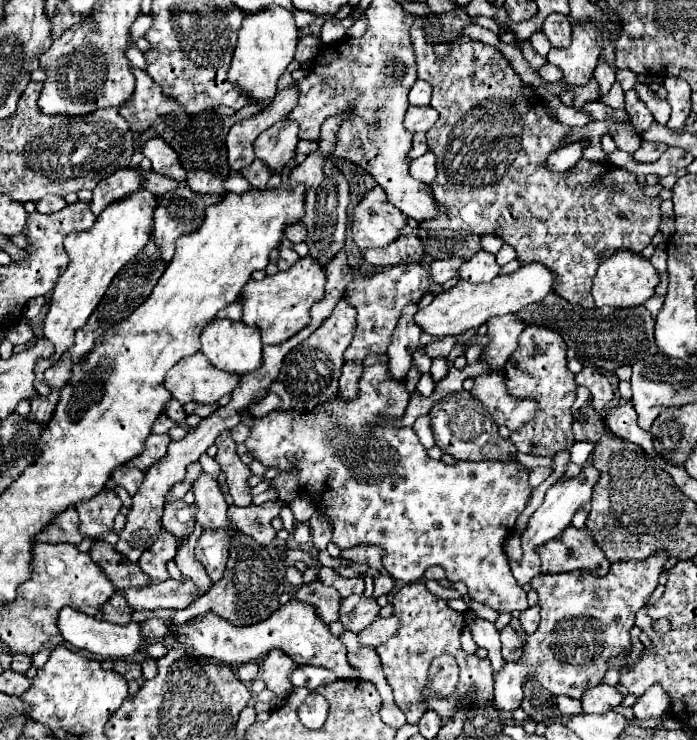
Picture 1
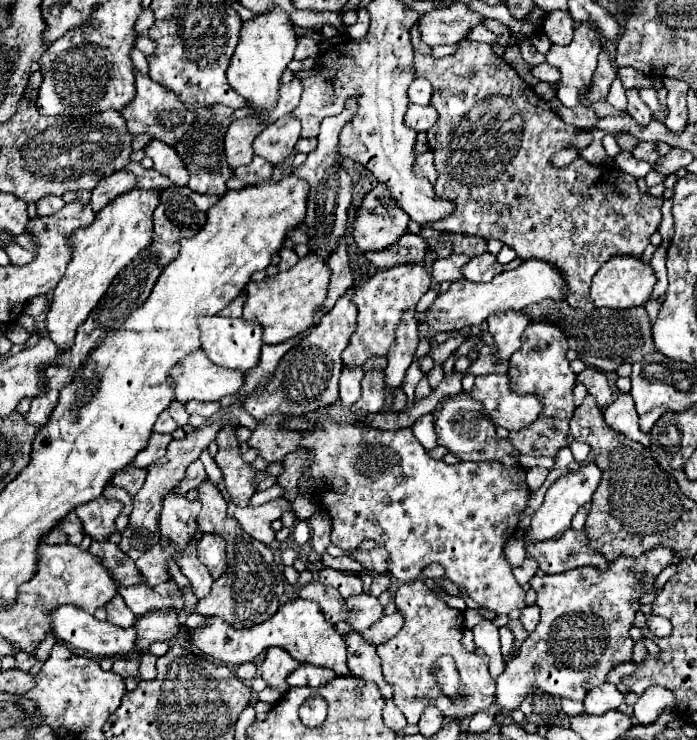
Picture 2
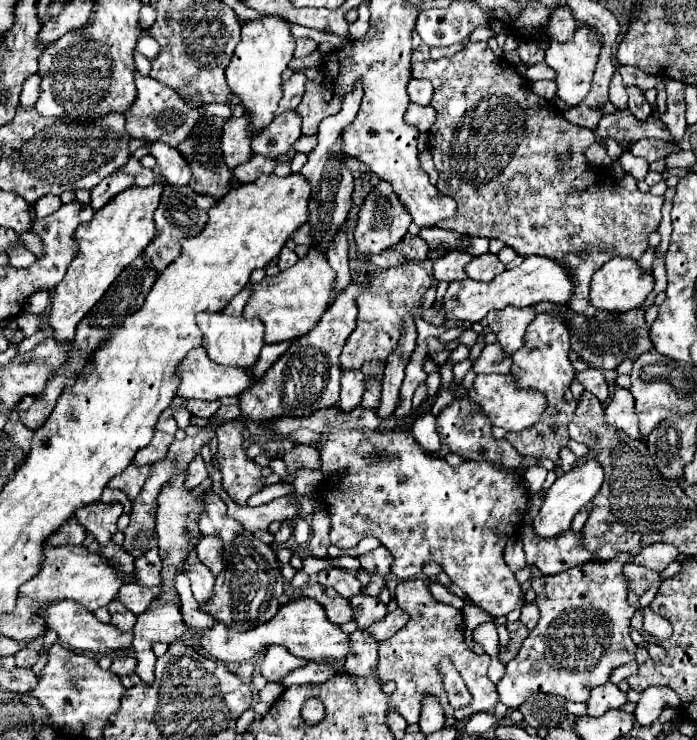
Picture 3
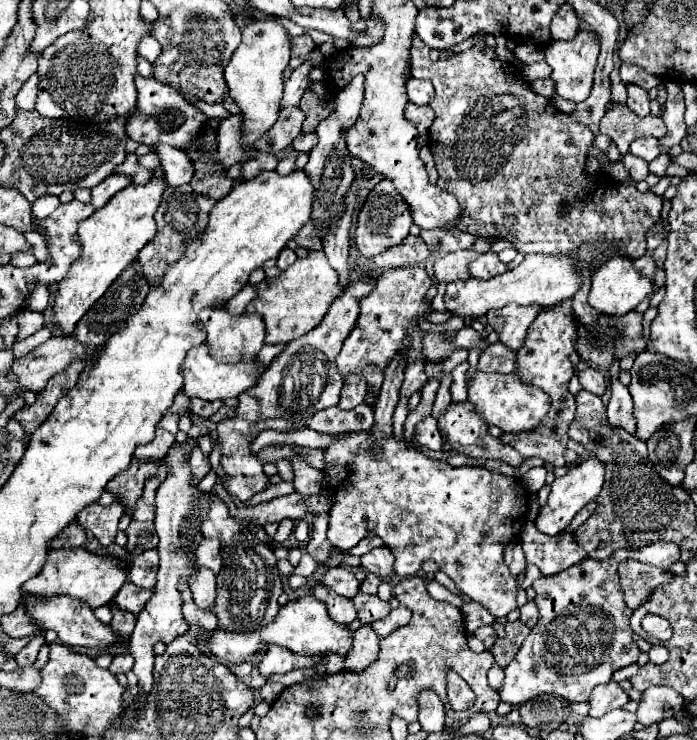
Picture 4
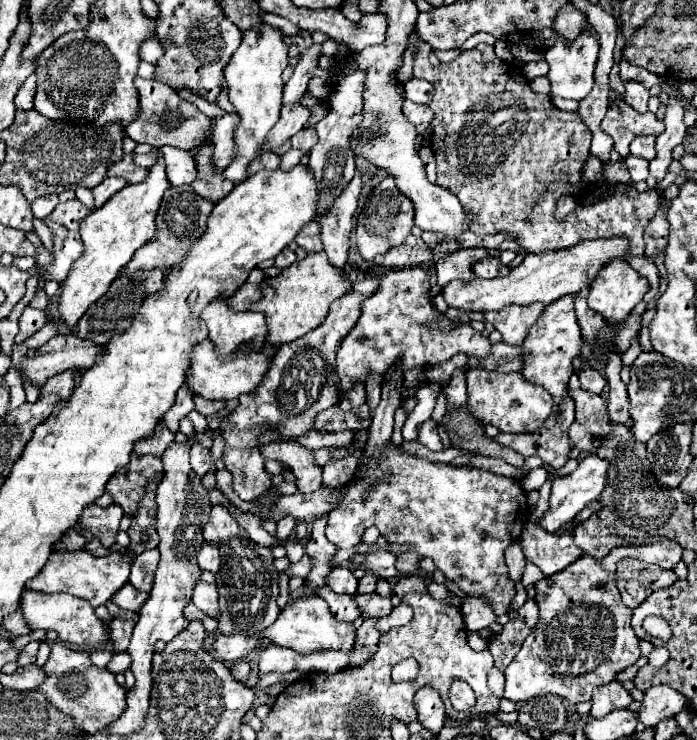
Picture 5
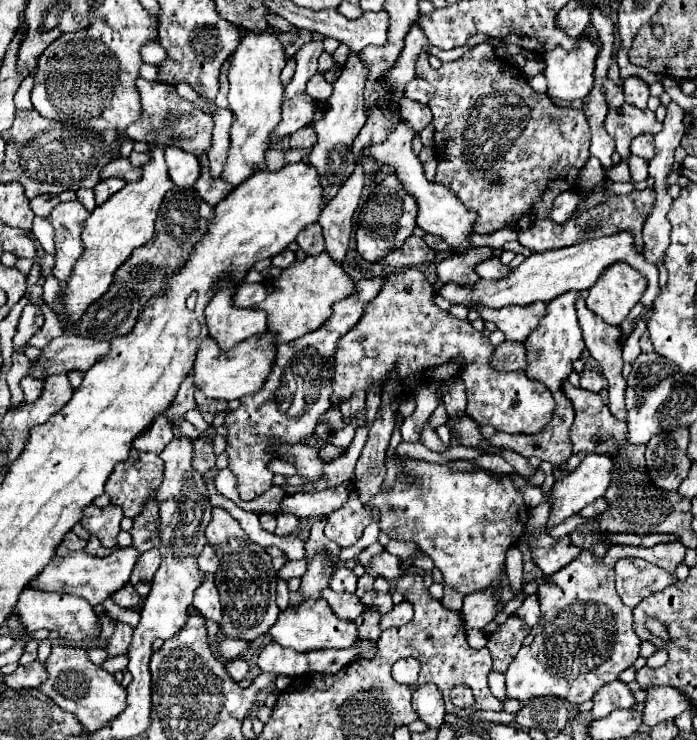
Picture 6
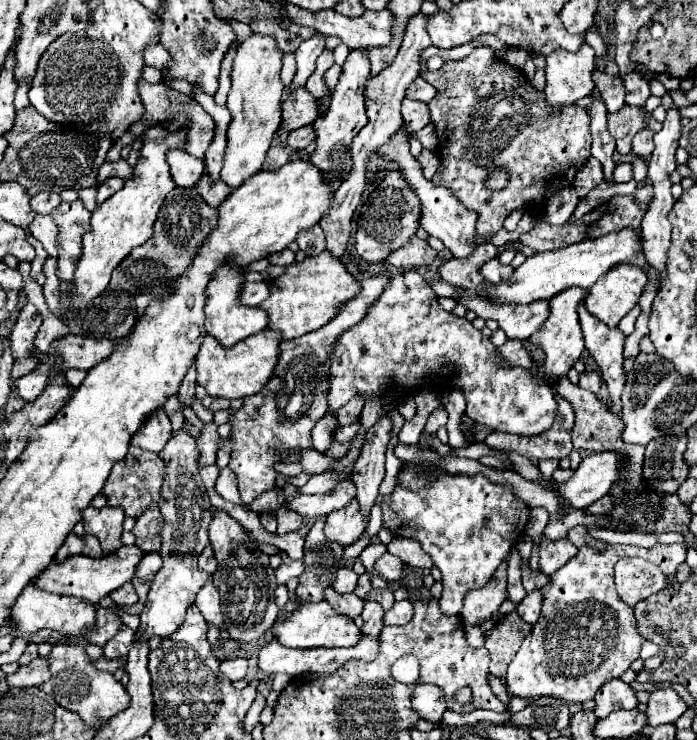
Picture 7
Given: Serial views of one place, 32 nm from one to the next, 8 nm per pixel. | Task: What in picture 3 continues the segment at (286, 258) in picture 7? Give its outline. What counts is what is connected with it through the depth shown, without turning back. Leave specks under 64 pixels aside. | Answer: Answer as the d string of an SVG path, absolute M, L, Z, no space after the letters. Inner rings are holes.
M282 248L280 256L278 256L278 268L280 268L280 270L286 270L286 268L290 268L292 264L296 264L296 260L298 260L298 256L296 256L292 250Z

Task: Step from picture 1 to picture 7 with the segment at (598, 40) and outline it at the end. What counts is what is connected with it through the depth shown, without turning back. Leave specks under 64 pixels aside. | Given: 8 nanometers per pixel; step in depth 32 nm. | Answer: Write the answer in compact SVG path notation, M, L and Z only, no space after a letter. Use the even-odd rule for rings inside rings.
M582 44L578 52L560 50L546 56L546 104L560 110L592 94L592 68L596 68L596 60L588 44Z

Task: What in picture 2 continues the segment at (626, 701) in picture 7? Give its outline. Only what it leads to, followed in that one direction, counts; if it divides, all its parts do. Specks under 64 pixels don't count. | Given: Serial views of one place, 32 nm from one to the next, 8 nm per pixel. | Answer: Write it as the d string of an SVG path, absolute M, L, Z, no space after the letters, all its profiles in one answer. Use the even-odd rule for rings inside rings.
M602 684L600 688L592 688L592 692L588 692L588 700L584 700L586 706L586 714L592 716L602 716L608 710L618 708L620 704L624 704L626 696L614 686L614 684Z

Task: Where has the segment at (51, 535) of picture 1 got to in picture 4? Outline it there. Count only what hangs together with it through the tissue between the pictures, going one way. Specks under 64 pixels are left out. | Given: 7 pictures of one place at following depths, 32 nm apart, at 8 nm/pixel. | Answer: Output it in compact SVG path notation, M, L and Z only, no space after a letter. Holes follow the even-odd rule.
M70 524L64 534L60 534L56 540L52 540L52 548L80 548L86 542L86 534L78 524Z

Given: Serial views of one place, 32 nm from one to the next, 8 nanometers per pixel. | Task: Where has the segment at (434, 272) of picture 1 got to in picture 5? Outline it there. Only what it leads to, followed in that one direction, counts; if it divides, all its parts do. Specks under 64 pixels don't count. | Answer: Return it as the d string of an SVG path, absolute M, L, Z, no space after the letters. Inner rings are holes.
M468 248L468 250L458 250L454 254L448 254L436 262L436 276L438 284L446 286L452 280L462 280L470 282L476 276L472 274L472 266L488 256L486 248Z

